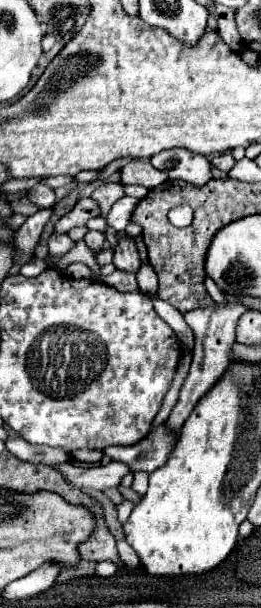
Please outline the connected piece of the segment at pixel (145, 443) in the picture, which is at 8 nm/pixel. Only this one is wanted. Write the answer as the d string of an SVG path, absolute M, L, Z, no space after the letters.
M161 424L155 432L151 432L147 438L139 440L133 446L111 446L103 452L109 454L113 460L127 464L133 472L153 472L155 468L163 466L167 462L167 456L175 444L175 434L167 432L167 428Z

